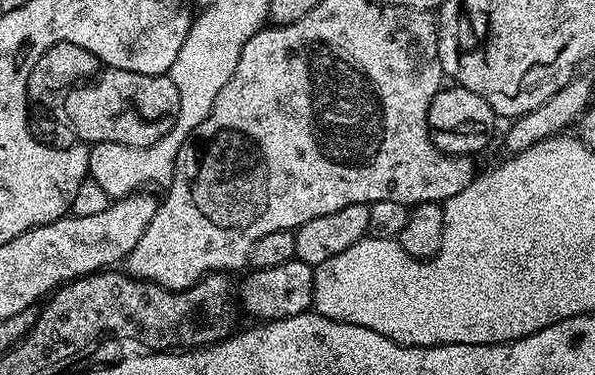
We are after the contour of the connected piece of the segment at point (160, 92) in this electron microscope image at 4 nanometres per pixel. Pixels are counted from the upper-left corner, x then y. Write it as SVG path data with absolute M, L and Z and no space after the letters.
M106 68L65 93L65 123L87 145L100 142L152 146L172 130L180 110L180 94L169 75L153 76L132 70Z

